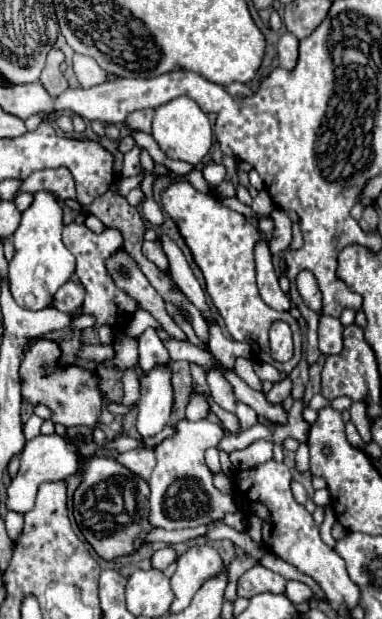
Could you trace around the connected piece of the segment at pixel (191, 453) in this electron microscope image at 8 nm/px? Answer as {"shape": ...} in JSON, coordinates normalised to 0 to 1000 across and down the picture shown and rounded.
{"shape":[[[474,679],[463,685],[463,701],[432,708],[411,721],[411,753],[390,772],[390,847],[432,856],[469,853],[510,853],[526,847],[547,847],[579,840],[594,827],[615,827],[620,814],[605,798],[579,798],[558,785],[558,763],[537,750],[537,727],[547,721],[568,721],[589,704],[584,691],[547,679],[490,682]]]}

